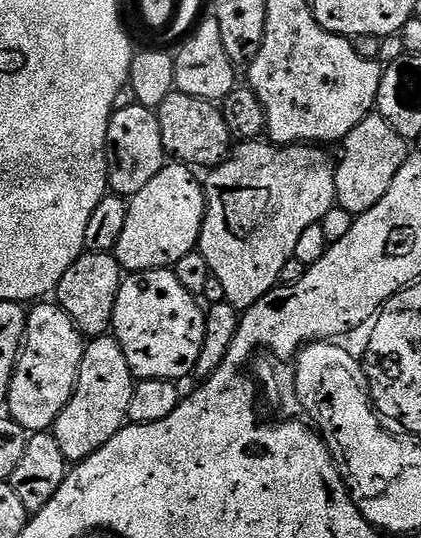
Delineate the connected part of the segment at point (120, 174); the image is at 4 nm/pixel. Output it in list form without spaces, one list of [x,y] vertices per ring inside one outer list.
[[[146,106],[114,110],[109,121],[109,189],[117,196],[132,196],[143,192],[167,164],[163,136],[159,133],[156,113]]]

